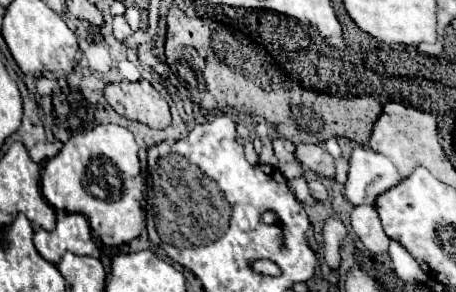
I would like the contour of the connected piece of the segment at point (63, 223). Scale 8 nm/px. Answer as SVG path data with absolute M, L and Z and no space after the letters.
M57 212L57 228L51 230L51 232L39 228L39 230L35 232L35 248L39 250L39 254L41 254L47 262L57 264L65 252L73 252L73 254L81 254L81 256L91 256L93 250L97 248L97 244L93 242L91 226L89 226L89 222L87 222L87 218L85 218L83 214Z

